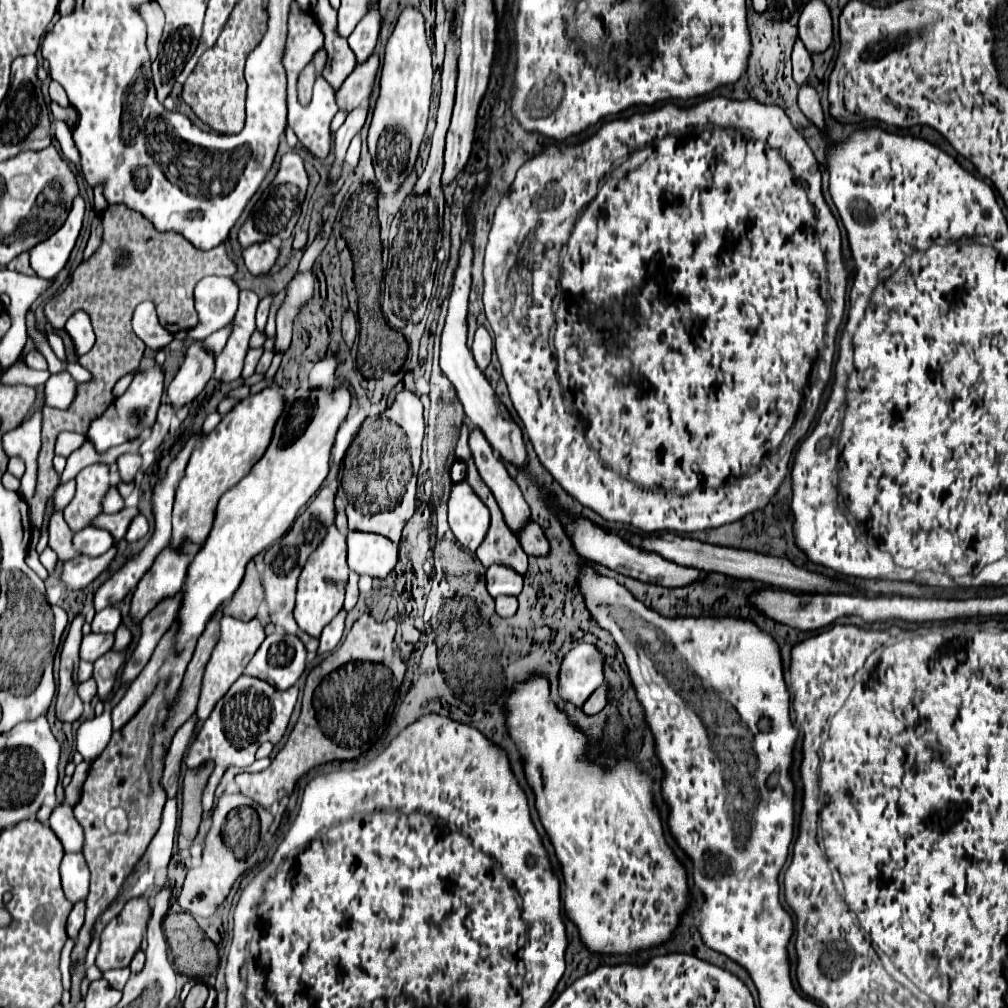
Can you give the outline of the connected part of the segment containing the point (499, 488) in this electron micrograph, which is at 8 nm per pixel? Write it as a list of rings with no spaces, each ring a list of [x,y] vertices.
[[[480,430],[470,432],[470,450],[476,462],[476,468],[480,472],[480,478],[484,484],[492,490],[502,514],[506,526],[518,534],[530,520],[530,508],[518,488],[518,484],[508,476],[504,462],[500,456],[494,454],[492,446],[488,446],[488,440],[480,434]]]

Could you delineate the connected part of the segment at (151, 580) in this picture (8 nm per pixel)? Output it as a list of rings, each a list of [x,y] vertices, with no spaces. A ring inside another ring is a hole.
[[[170,546],[156,558],[150,574],[138,582],[138,588],[132,594],[130,602],[130,618],[132,622],[142,622],[144,616],[156,608],[162,600],[176,596],[182,590],[184,574],[188,570],[190,556],[180,554],[180,550],[172,550]]]

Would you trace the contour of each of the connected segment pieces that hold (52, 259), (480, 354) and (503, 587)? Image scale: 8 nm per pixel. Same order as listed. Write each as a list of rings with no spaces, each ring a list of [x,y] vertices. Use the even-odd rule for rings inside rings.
[[[76,196],[62,228],[30,250],[30,266],[38,278],[50,280],[66,266],[68,256],[76,244],[78,232],[82,228],[82,218],[84,218],[84,200],[82,196]]]
[[[478,328],[476,330],[476,336],[474,336],[474,342],[472,342],[472,354],[474,354],[474,360],[476,360],[476,366],[484,372],[490,364],[490,356],[492,356],[494,349],[493,338],[486,332],[486,328]]]
[[[490,566],[486,570],[486,584],[492,598],[500,594],[518,596],[522,590],[522,576],[514,570],[506,570],[506,566]]]

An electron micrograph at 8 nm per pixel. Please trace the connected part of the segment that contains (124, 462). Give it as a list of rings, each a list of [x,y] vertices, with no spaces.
[[[122,454],[118,460],[116,460],[116,464],[118,464],[118,470],[120,470],[120,476],[122,476],[122,480],[132,480],[138,472],[140,472],[140,468],[142,468],[142,458],[138,456],[138,454]]]

